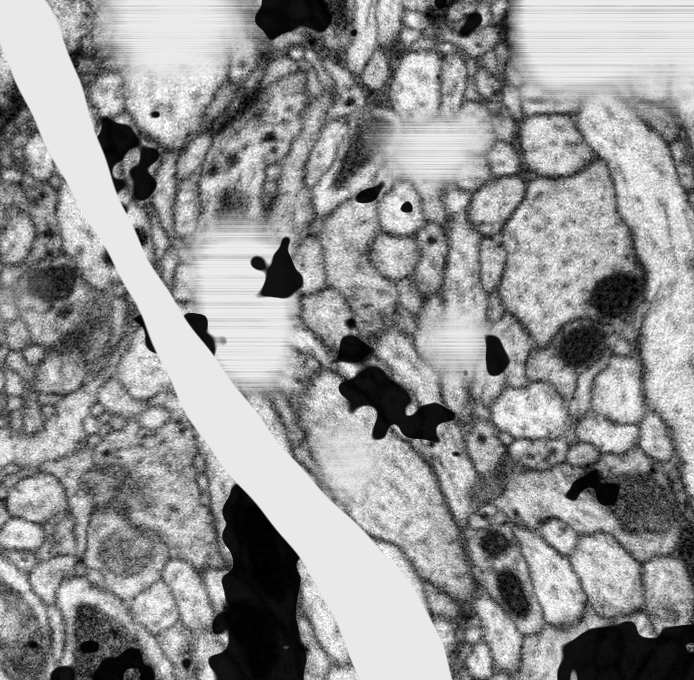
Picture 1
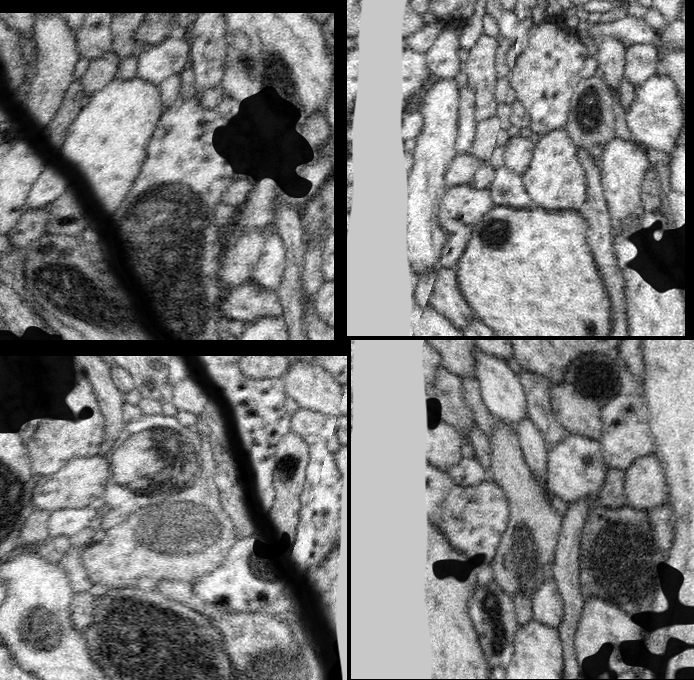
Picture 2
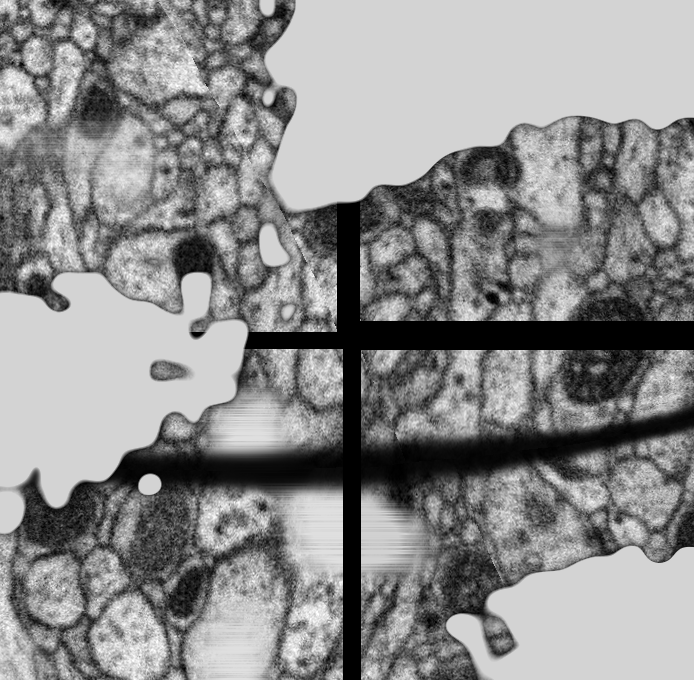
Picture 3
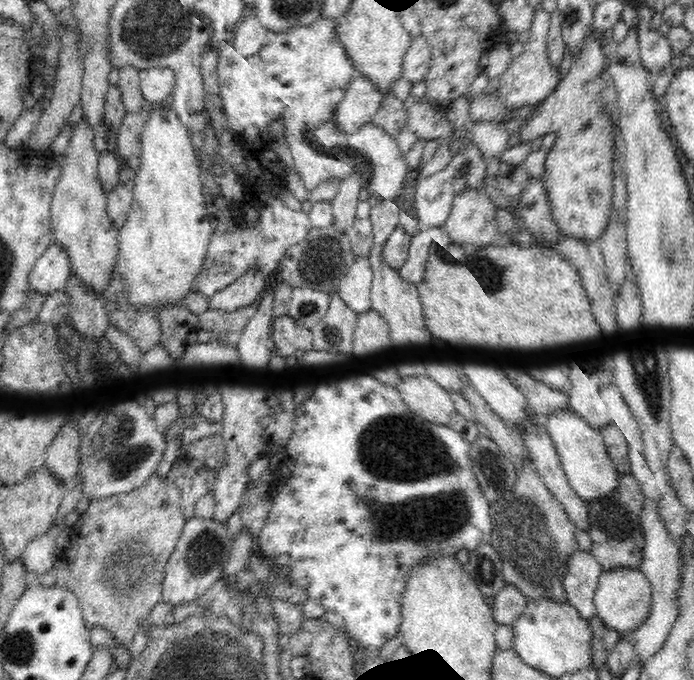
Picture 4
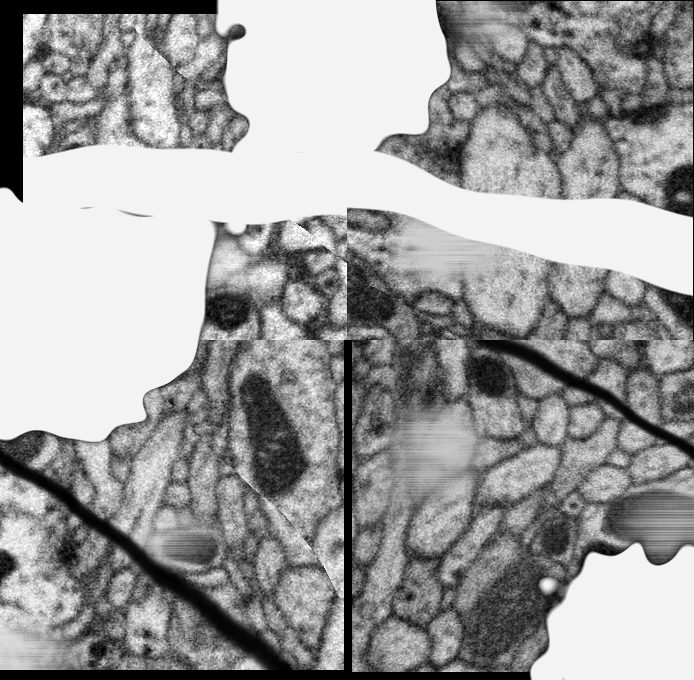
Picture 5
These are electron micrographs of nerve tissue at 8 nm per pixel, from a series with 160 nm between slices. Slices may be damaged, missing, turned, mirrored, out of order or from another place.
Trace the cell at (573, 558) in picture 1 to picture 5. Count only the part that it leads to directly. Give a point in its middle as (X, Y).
(398, 647)

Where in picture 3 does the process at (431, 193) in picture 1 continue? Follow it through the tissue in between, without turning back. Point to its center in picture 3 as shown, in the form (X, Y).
(250, 380)

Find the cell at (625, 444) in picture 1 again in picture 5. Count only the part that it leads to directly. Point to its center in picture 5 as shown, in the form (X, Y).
(373, 480)

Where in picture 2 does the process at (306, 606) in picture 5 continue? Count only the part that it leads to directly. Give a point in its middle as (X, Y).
(77, 483)

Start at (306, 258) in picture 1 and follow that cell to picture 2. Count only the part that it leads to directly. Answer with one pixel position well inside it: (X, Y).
(269, 334)

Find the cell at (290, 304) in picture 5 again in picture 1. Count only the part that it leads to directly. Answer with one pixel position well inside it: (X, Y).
(492, 204)

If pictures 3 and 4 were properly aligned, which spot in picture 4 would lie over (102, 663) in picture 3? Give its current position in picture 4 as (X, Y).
(565, 652)

